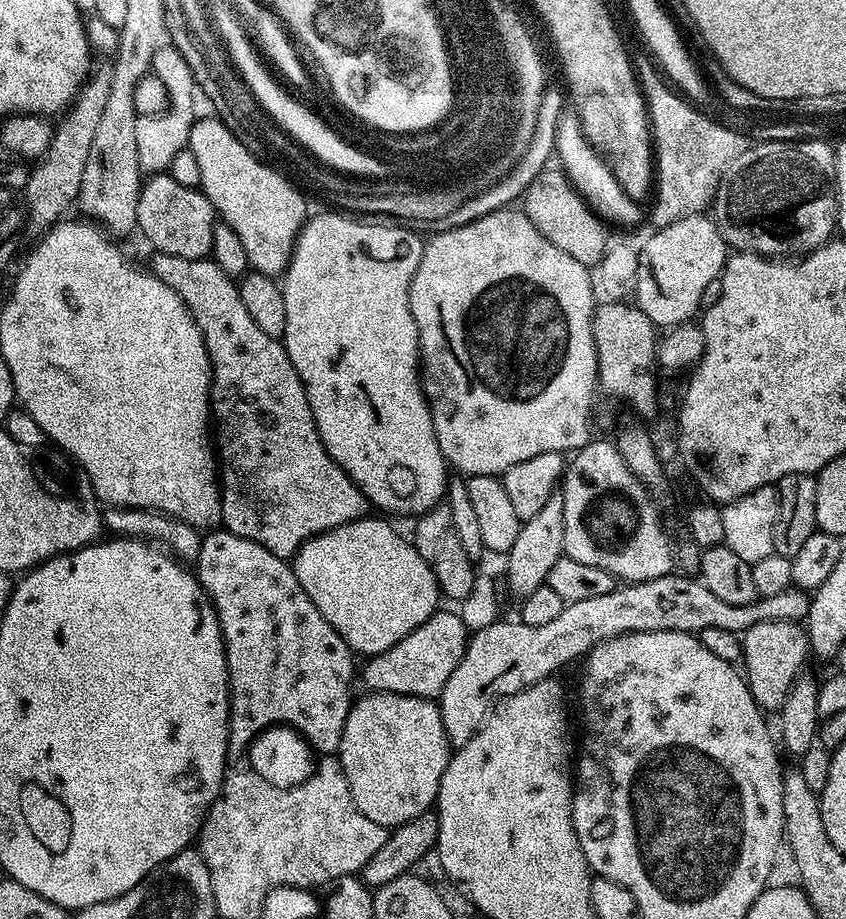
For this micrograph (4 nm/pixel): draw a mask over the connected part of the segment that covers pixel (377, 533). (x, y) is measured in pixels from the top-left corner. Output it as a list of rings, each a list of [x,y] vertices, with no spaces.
[[[369,514],[363,520],[346,522],[334,530],[318,534],[307,540],[290,561],[302,590],[310,594],[310,602],[318,606],[322,618],[338,630],[353,653],[360,655],[361,652],[364,658],[390,650],[394,642],[406,638],[406,634],[433,616],[438,610],[439,604],[436,603],[442,600],[431,563],[424,560],[407,535],[403,536],[394,525],[384,520],[375,520],[374,516]]]

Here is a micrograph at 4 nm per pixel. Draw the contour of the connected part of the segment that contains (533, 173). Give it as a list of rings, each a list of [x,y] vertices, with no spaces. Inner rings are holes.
[[[552,86],[547,87],[544,91],[543,102],[539,104],[540,118],[535,124],[534,136],[531,139],[531,145],[516,165],[503,177],[499,182],[495,183],[487,190],[472,196],[471,199],[462,203],[450,217],[453,227],[462,224],[468,224],[472,220],[484,217],[488,213],[499,211],[502,208],[509,207],[514,204],[514,200],[519,201],[530,186],[530,182],[538,176],[538,174],[549,165],[555,153],[555,132],[556,126],[561,114],[566,108],[563,94]]]

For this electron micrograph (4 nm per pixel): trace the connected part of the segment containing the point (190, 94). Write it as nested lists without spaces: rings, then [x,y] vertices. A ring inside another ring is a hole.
[[[165,46],[154,54],[152,72],[162,78],[162,86],[166,90],[169,102],[167,108],[157,116],[137,116],[134,122],[134,143],[138,146],[138,162],[144,174],[167,173],[170,162],[174,162],[174,154],[178,154],[188,146],[190,130],[198,119],[196,100],[198,89],[186,58],[178,54],[178,50]]]

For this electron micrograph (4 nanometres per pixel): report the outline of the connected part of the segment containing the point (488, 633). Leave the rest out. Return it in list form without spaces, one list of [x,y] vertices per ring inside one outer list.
[[[669,574],[662,578],[650,578],[646,582],[638,582],[637,584],[625,583],[623,586],[617,586],[614,590],[610,590],[610,594],[601,594],[595,598],[585,598],[583,602],[574,602],[573,604],[565,604],[562,614],[558,614],[558,618],[554,618],[551,622],[546,622],[543,626],[526,626],[519,622],[511,624],[507,618],[501,618],[496,623],[486,626],[486,630],[478,630],[471,633],[468,638],[468,645],[466,646],[466,654],[462,654],[462,662],[458,662],[458,666],[454,666],[454,674],[450,674],[450,678],[446,678],[444,689],[441,690],[438,703],[440,706],[440,713],[442,714],[442,726],[448,735],[448,743],[452,746],[459,746],[465,744],[472,735],[475,734],[484,723],[486,717],[493,711],[494,705],[501,698],[505,696],[512,696],[515,692],[521,692],[523,688],[529,688],[531,684],[536,684],[540,680],[547,680],[559,668],[567,666],[571,660],[579,661],[581,658],[588,655],[593,648],[598,644],[604,644],[607,640],[612,640],[616,636],[624,636],[628,632],[691,632],[698,634],[702,630],[706,630],[710,626],[714,626],[718,630],[730,630],[737,634],[743,634],[746,630],[750,630],[750,626],[754,626],[758,622],[770,622],[771,620],[794,620],[797,622],[803,621],[808,615],[808,602],[810,599],[809,593],[802,588],[790,587],[782,590],[782,594],[774,594],[773,596],[762,596],[749,604],[742,606],[734,606],[730,602],[722,602],[722,598],[717,598],[715,594],[710,594],[710,590],[699,579],[693,578],[688,574]]]

